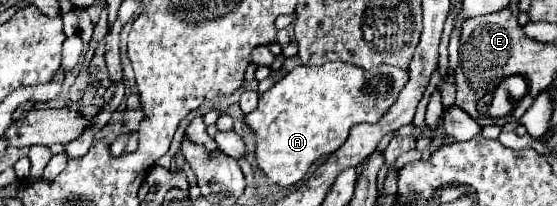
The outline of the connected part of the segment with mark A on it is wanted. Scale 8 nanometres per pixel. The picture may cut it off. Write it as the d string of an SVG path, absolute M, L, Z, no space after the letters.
M330 62L324 66L298 66L292 72L288 72L278 84L274 84L270 90L260 94L258 108L250 114L244 114L244 126L248 126L256 136L256 164L258 168L276 184L280 186L294 186L298 184L306 172L310 170L312 162L332 154L338 150L348 130L360 122L374 124L382 118L384 112L394 104L400 90L404 88L408 80L408 70L394 68L394 66L378 66L372 70L362 70L354 64L346 62Z

